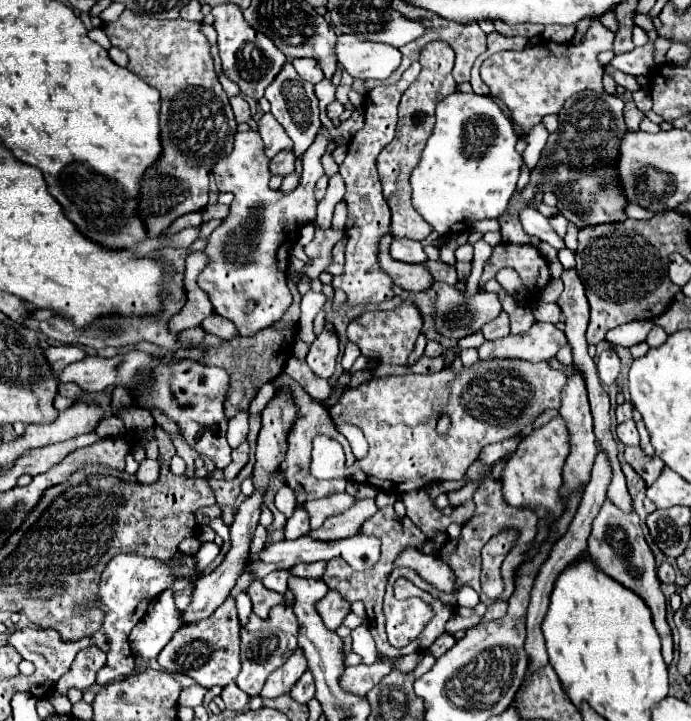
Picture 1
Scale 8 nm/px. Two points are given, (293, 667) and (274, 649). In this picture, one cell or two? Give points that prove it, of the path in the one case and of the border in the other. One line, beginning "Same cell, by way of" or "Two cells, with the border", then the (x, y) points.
Two cells, with the border (260, 697), (268, 676), (273, 671), (276, 671), (276, 668), (282, 666), (298, 647)

